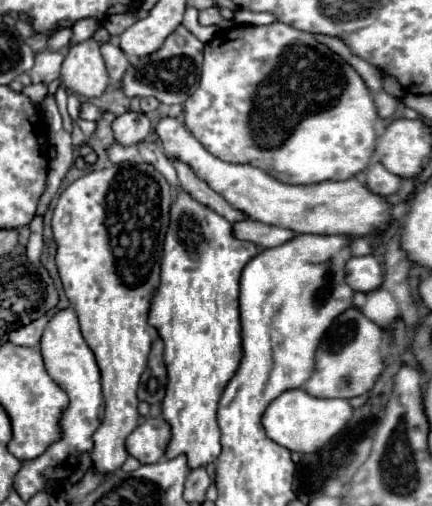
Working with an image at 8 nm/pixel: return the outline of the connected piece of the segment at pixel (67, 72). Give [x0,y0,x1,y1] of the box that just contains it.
[61,38,109,98]

